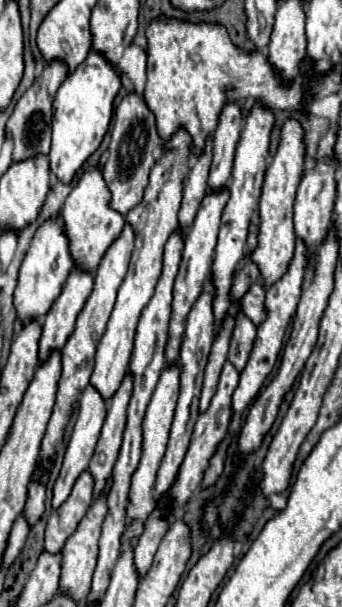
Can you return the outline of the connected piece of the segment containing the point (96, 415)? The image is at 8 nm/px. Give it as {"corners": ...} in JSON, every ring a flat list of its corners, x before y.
{"corners":[[87,385,81,399,79,399,79,415,77,415,77,421,75,421,75,427,73,427,73,433,71,433,69,447,65,451,65,457,63,457,61,473,59,473,59,477,55,481,55,487,53,487,53,507,59,507,69,497,75,479,87,469,87,465,91,461,91,455,95,451,95,445,97,445,99,433,101,433,105,415,107,415,107,401,103,399,103,395,93,385]]}

